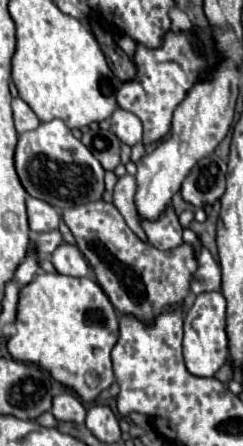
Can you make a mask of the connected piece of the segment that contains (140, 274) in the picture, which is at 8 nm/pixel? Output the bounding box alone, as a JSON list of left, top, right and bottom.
[61,200,197,320]

